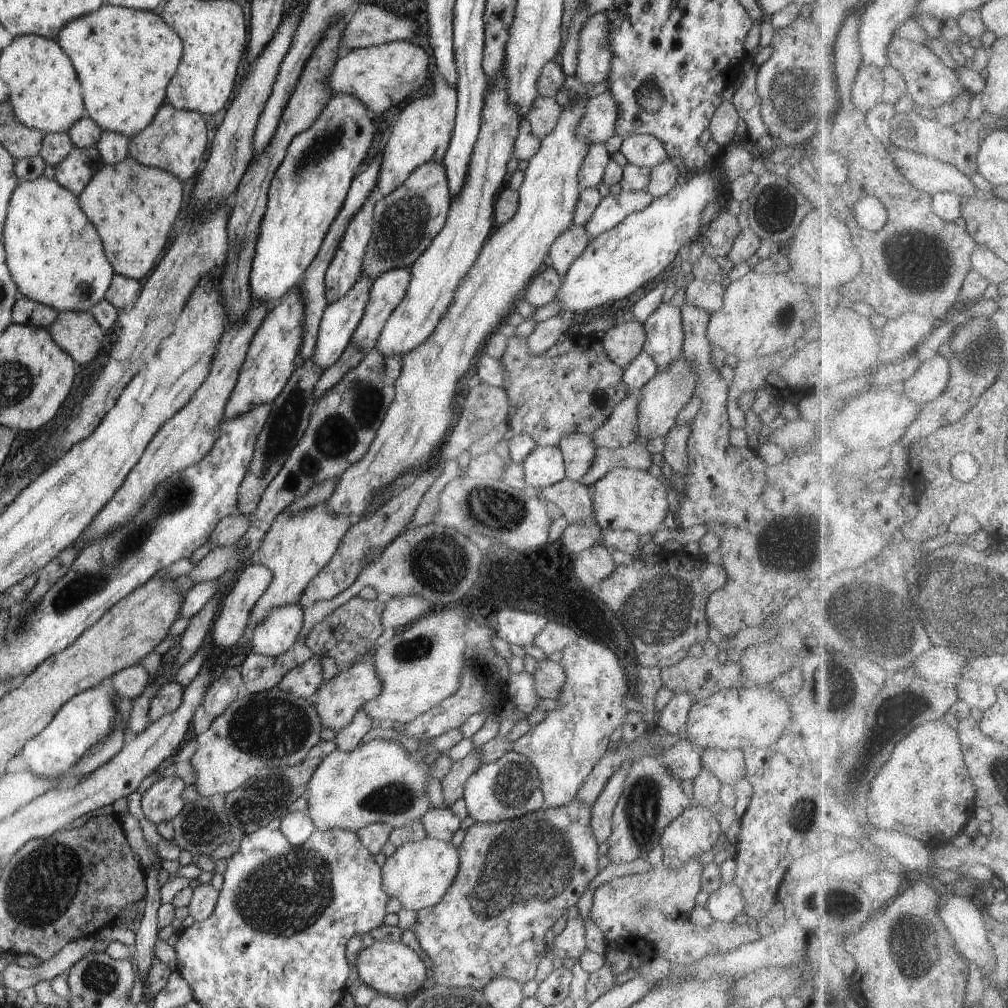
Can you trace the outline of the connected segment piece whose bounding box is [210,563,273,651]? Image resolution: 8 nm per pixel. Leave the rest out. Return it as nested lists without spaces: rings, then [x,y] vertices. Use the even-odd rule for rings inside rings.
[[[257,563],[250,566],[246,566],[238,580],[232,584],[230,592],[224,596],[222,600],[222,608],[214,620],[212,626],[212,646],[216,646],[222,650],[235,649],[238,640],[242,638],[244,634],[244,628],[248,625],[248,618],[250,618],[250,610],[254,607],[254,604],[262,597],[262,594],[266,592],[268,586],[272,583],[273,574],[270,570],[266,569]]]

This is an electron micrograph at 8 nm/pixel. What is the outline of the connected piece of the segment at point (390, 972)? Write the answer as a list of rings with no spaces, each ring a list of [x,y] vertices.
[[[376,941],[372,946],[363,947],[356,960],[358,978],[381,994],[392,996],[398,1000],[406,999],[423,989],[427,977],[427,969],[420,956],[406,944],[399,942]]]

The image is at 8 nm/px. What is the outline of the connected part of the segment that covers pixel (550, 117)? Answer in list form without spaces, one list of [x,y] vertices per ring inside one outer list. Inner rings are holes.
[[[536,98],[532,110],[526,118],[530,124],[530,132],[540,139],[544,138],[546,134],[550,134],[557,126],[562,110],[562,106],[556,102],[555,98]]]

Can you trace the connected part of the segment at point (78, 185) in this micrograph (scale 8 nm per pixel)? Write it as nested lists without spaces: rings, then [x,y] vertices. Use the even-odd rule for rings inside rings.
[[[74,147],[66,158],[55,166],[55,179],[78,196],[87,182],[104,166],[98,149],[94,147]]]

